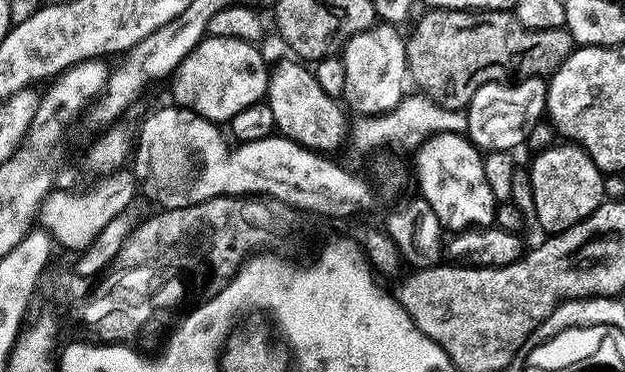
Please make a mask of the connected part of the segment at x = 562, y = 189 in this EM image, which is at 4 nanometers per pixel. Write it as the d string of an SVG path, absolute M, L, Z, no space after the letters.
M555 144L547 150L539 150L530 162L530 198L534 201L534 214L540 225L546 229L547 235L559 234L572 228L580 220L584 220L596 208L601 206L606 192L603 171L587 155L586 151L577 144Z

